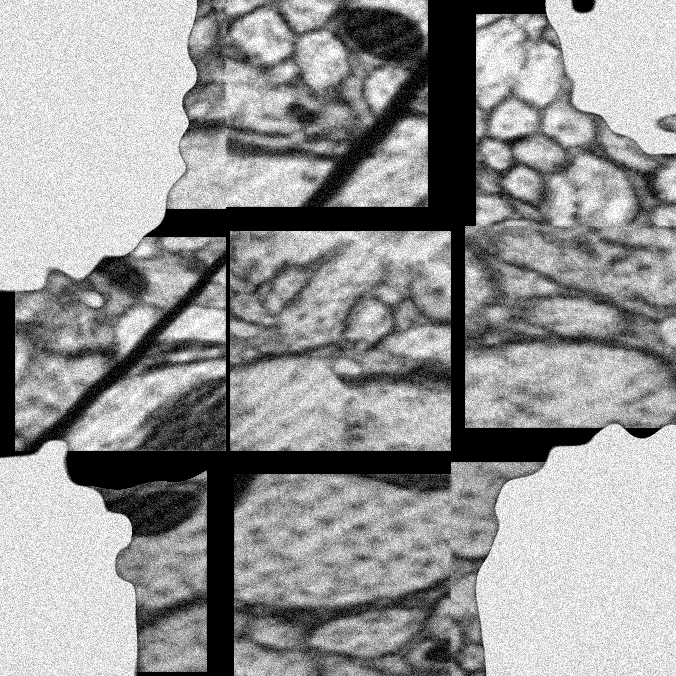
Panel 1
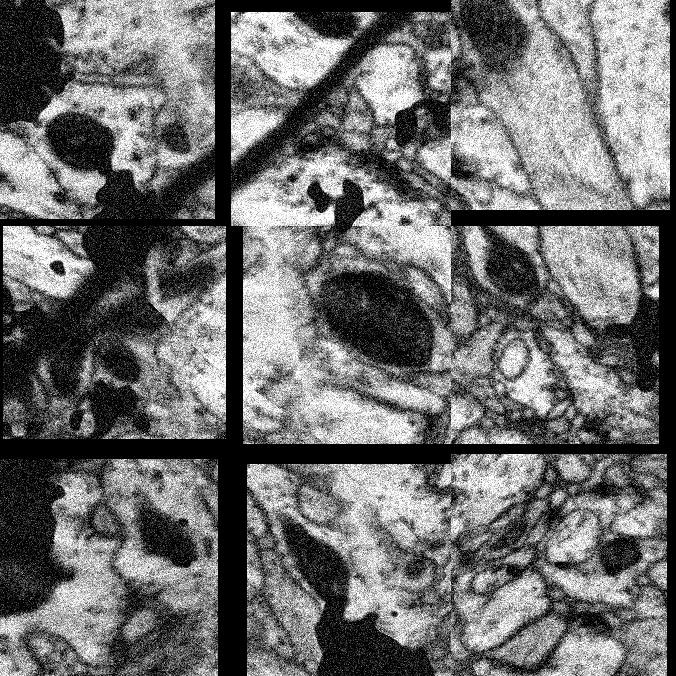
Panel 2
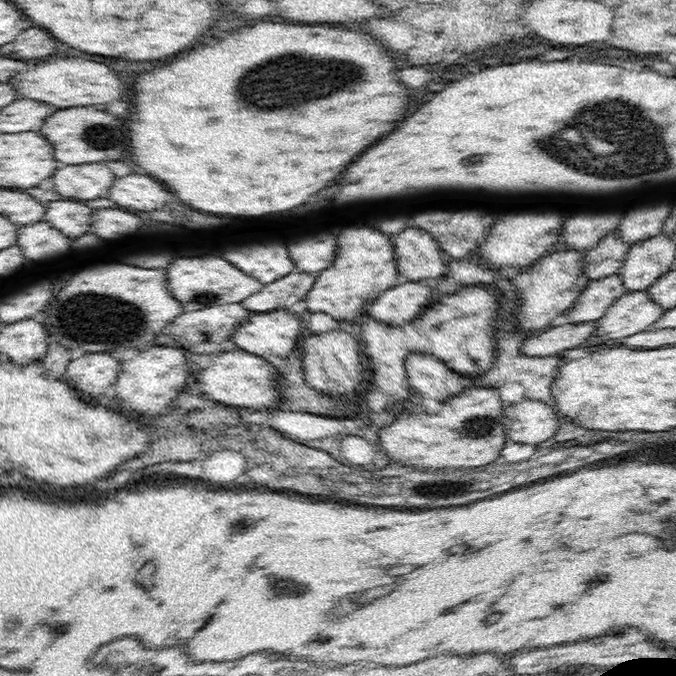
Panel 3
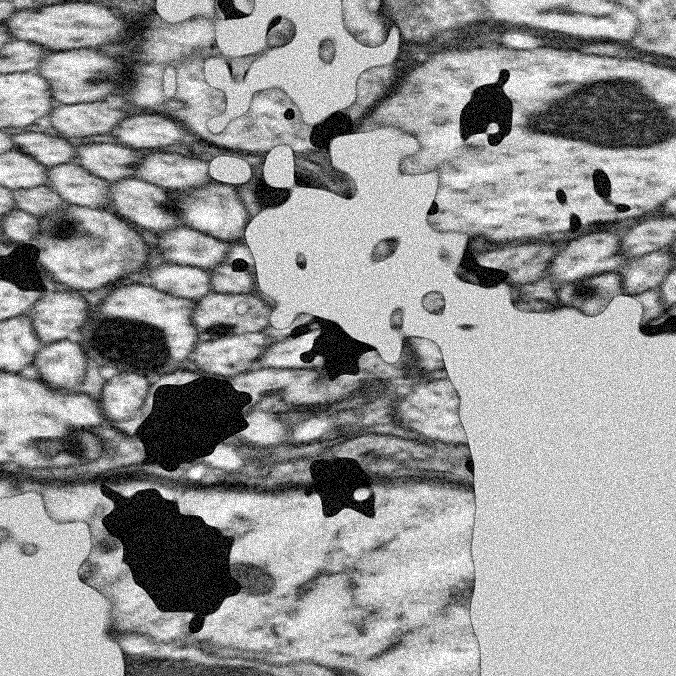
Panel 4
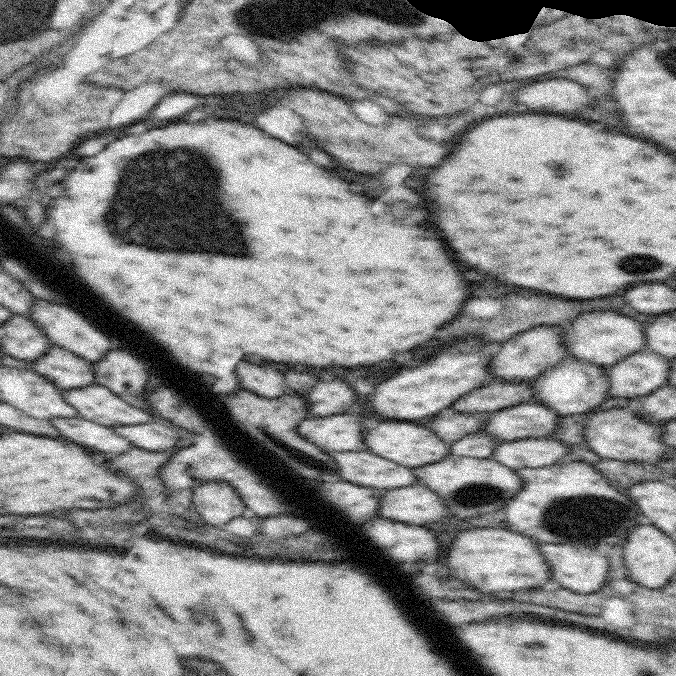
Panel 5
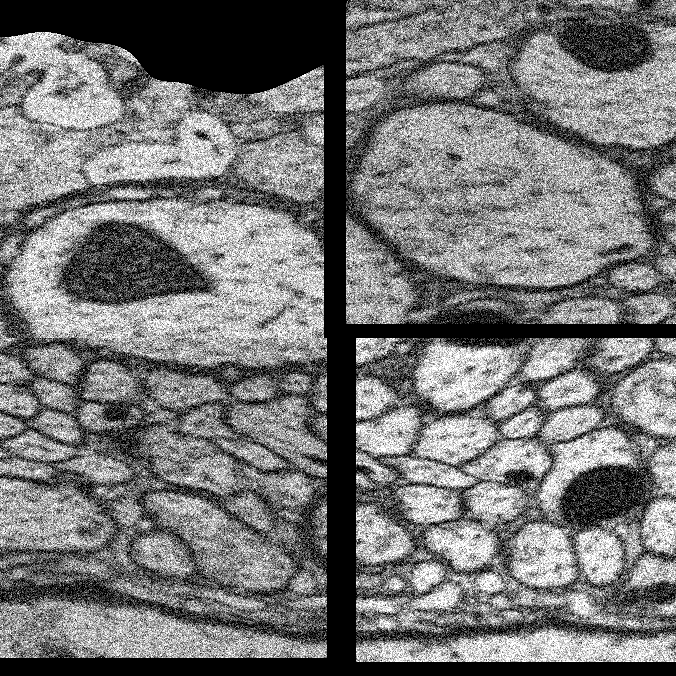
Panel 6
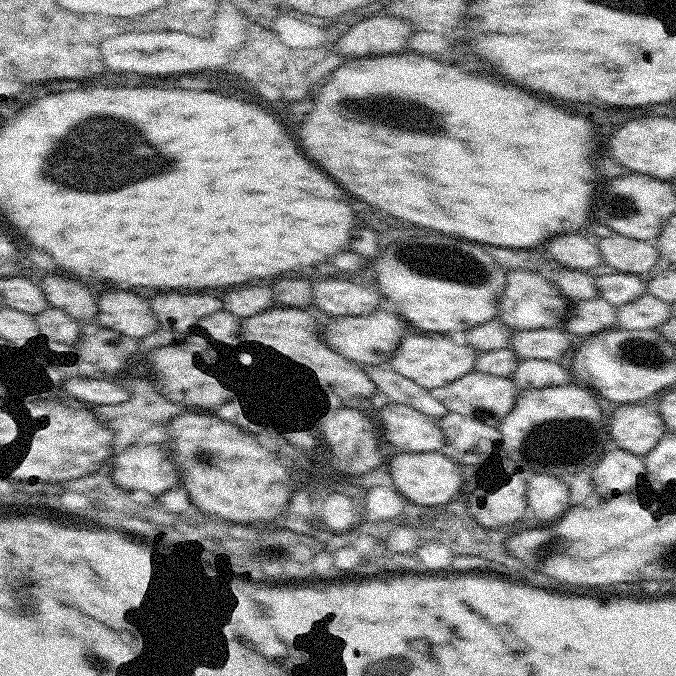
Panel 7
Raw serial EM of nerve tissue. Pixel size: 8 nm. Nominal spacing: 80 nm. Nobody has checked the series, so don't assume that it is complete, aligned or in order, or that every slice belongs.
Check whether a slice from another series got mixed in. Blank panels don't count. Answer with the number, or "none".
2

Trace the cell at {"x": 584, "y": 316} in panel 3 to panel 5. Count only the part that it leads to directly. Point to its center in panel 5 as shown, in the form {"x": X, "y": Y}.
{"x": 123, "y": 372}

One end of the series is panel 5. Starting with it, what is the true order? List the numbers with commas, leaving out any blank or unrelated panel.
5, 1, 6, 4, 7, 3

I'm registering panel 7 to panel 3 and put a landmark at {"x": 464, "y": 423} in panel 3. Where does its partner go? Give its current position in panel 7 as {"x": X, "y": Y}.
{"x": 233, "y": 450}

